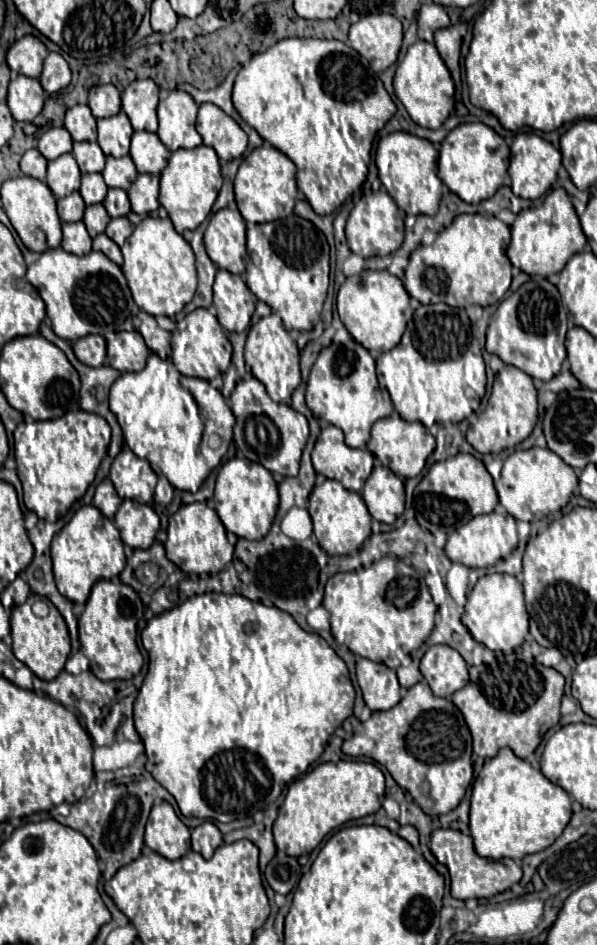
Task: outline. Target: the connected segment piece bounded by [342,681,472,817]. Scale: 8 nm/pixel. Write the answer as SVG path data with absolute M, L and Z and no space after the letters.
M424 681L410 687L396 707L388 711L374 711L372 717L364 721L350 739L344 741L342 751L350 757L368 757L384 765L388 771L392 771L394 781L412 795L412 799L426 815L432 817L456 809L466 793L466 787L472 783L472 737L468 725L460 709L450 699L432 695L430 687Z

